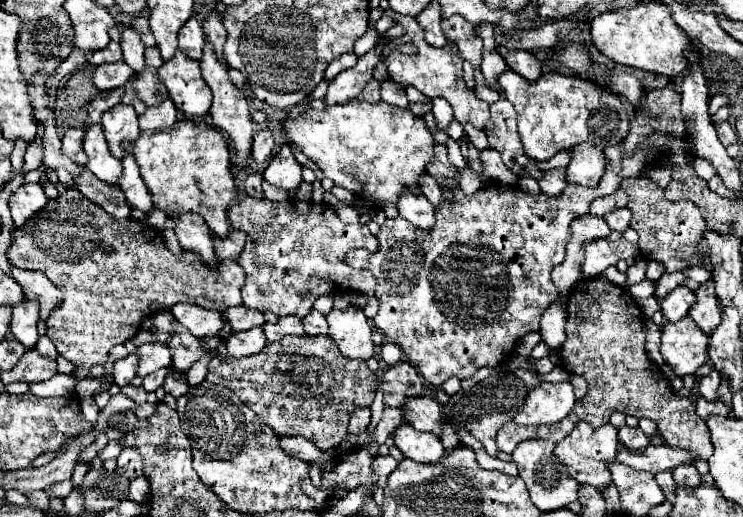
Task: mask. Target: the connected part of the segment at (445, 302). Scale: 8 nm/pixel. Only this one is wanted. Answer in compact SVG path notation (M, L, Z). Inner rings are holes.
M621 144L607 146L603 152L607 170L597 188L567 184L559 196L551 198L543 193L531 196L518 187L497 183L483 186L467 196L457 186L453 188L451 180L443 180L439 184L443 190L443 204L435 208L433 228L415 228L405 218L387 218L381 224L377 234L379 250L369 254L365 262L365 268L377 280L375 296L379 300L379 312L373 318L373 324L389 342L403 350L429 384L441 386L451 376L465 380L483 366L497 368L513 354L519 338L529 332L539 332L545 308L557 300L551 270L565 260L569 224L573 218L589 214L591 200L613 194L625 178L641 176L641 168L647 160L647 148L639 148L633 156L623 156ZM445 188L451 188L453 198L449 198Z

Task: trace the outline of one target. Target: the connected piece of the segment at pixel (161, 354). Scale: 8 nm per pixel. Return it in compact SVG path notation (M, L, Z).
M149 342L149 344L141 344L135 348L137 356L139 356L139 364L137 364L137 376L145 378L147 374L159 370L159 368L169 368L169 348L165 344L159 342Z

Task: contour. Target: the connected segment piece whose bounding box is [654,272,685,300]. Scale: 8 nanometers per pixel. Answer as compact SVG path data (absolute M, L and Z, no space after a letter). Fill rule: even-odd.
M665 272L661 278L656 282L656 290L654 297L657 300L661 300L665 294L669 294L671 290L675 290L677 286L681 286L685 280L685 274L683 272Z

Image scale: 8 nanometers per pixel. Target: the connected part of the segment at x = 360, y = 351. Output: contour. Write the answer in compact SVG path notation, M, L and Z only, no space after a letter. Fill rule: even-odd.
M333 308L325 318L329 324L327 336L333 338L345 358L367 360L375 354L375 344L371 340L373 330L361 308Z

